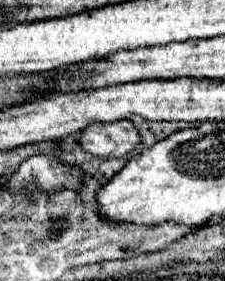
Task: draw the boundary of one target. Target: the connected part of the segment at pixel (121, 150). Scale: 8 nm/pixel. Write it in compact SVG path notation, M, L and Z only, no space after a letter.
M129 119L101 123L93 121L79 131L79 145L97 157L123 157L139 143L139 133Z

